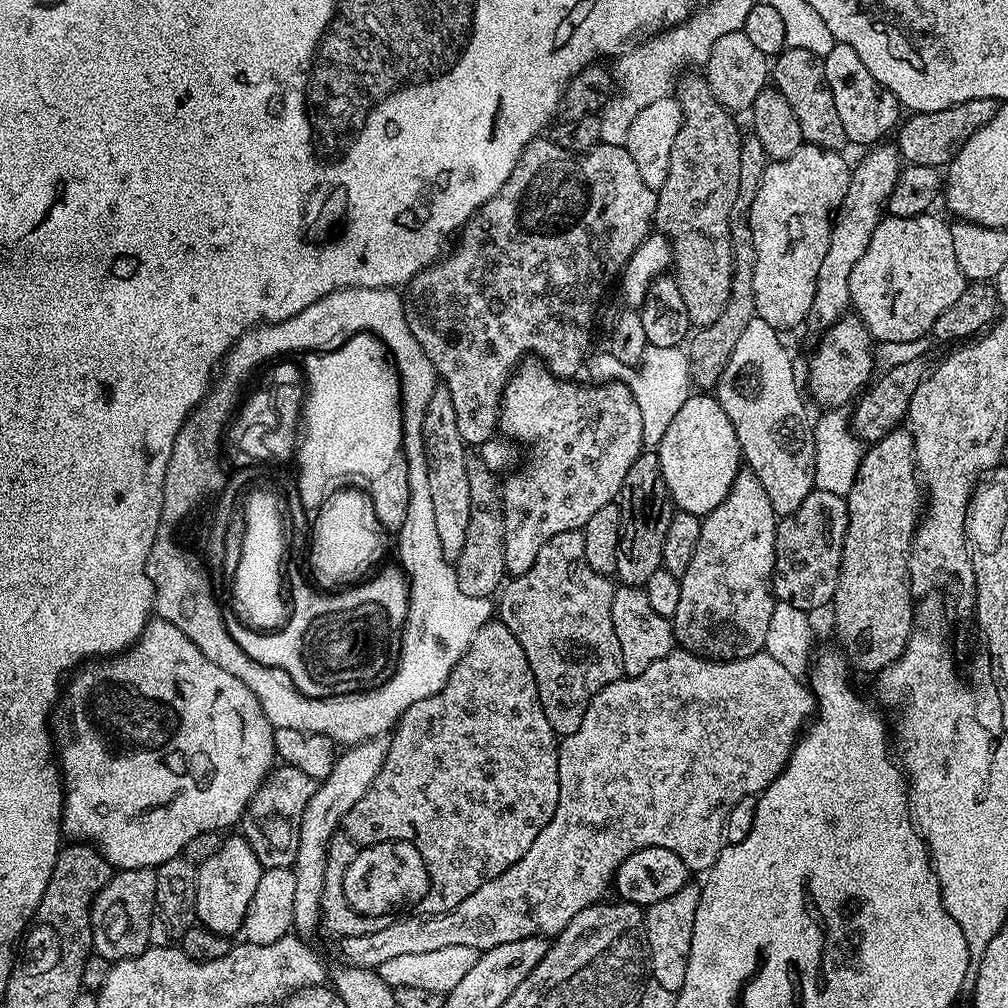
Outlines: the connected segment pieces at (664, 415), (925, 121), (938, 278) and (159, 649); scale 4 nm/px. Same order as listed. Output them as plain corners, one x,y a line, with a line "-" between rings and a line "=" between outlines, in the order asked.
649,344
636,374
636,384
631,385
631,390
642,413
643,440
647,447
654,448
660,444
667,427
670,426
671,419
688,400
690,389
693,387
688,353
683,347
=
974,98
970,102
950,106
946,110
911,113
899,125
895,133
897,136
894,147
899,152
901,161
930,166
937,170
943,169
958,154
958,150
962,150
962,146
966,146
966,142
970,142
970,138
978,134
978,130
982,130
986,122
990,122
990,118
994,118
997,107
997,101
990,98
=
936,214
914,218
885,215
874,230
874,238
870,238
870,246
866,246
866,254
862,254
862,258
854,262
854,270
850,270
851,307
868,328
873,341
885,344
928,336
934,322
938,322
938,314
962,295
965,286
958,258
954,258
954,238
949,221
939,220
=
159,618
149,619
148,625
142,630
140,639
127,648
119,656
101,662
92,662
83,669
85,680
76,680
72,684
72,697
57,700
50,717
50,731
52,743
58,753
60,774
64,781
64,819
62,828
68,832
73,841
87,842
100,849
113,869
125,868
159,868
162,862
173,860
181,855
190,842
198,834
207,832
223,833
224,828
231,824
241,823
244,811
259,790
261,782
268,777
277,763
278,757
274,746
274,731
272,724
266,718
258,698
246,686
246,682
238,682
230,670
222,670
222,666
214,666
186,634
178,626

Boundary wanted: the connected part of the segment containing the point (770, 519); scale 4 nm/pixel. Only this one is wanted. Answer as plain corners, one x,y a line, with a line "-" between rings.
746,466
734,478
726,498
710,514
700,521
698,546
694,558
686,566
686,574
680,577
682,595
678,610
671,616
672,633
683,651
692,652
706,660
737,660
750,658
764,651
766,630
770,630
770,614
774,614
777,598
772,591
774,574
774,538
778,517
762,482

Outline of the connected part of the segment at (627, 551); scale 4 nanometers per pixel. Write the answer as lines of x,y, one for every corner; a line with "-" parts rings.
645,450
638,458
634,458
634,466
630,466
626,474
626,482
622,482
622,490
618,497
620,505
620,549
618,550
618,566
615,579
626,588
643,588
646,578
654,574
662,566
662,546
666,543
666,530
670,530
670,518
674,511
672,496
666,490
666,478
662,478
660,458
655,451

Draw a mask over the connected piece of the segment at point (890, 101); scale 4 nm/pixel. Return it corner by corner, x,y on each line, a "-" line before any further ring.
835,44
830,54
823,58
826,82
830,82
830,94
834,94
834,107
838,110
838,119
842,121
842,127
846,129
849,145
872,146
883,141
880,139
888,131
891,133
902,120
902,109
894,94
890,94
890,90
886,90
886,86
882,86
882,82
878,82
878,78
874,78
870,70
866,70
862,58
858,58
858,53
850,46

